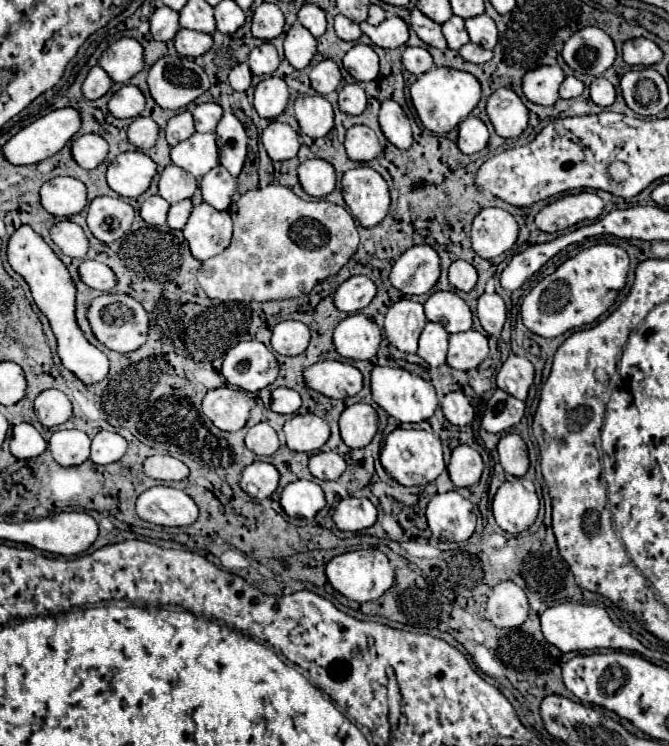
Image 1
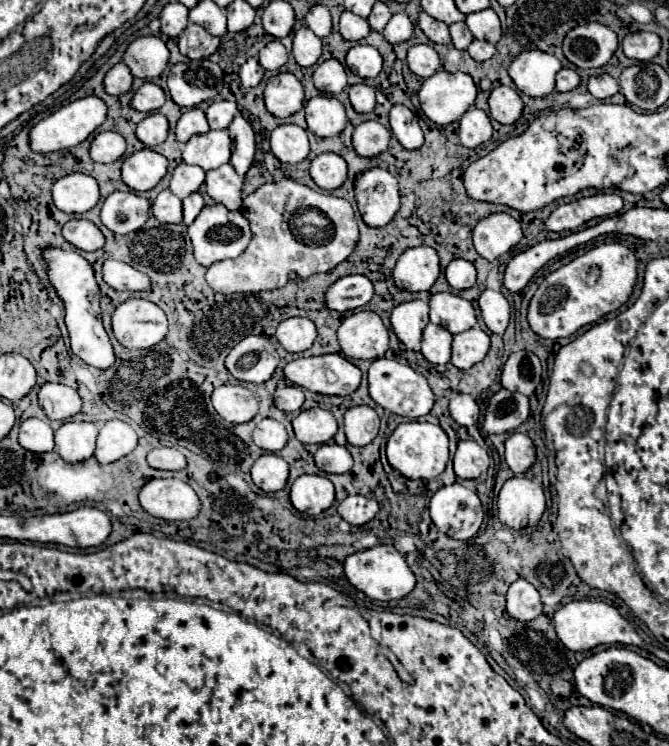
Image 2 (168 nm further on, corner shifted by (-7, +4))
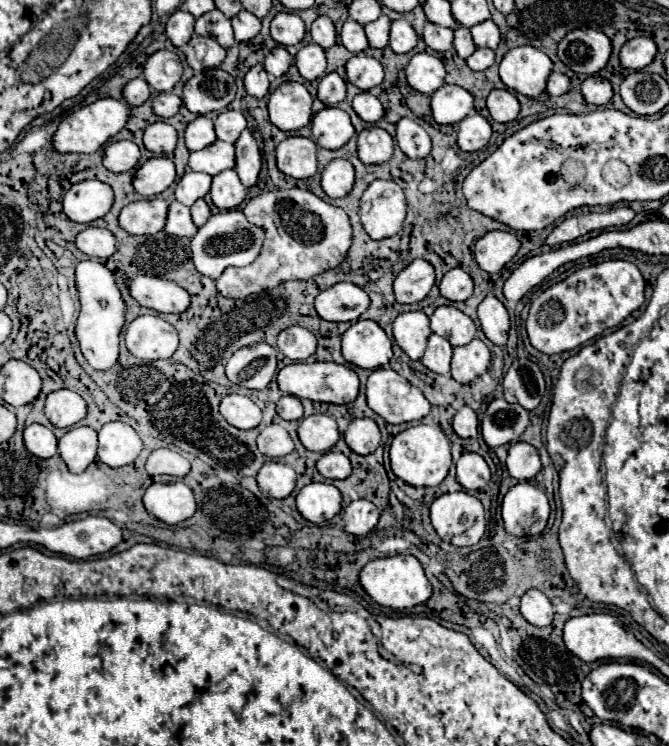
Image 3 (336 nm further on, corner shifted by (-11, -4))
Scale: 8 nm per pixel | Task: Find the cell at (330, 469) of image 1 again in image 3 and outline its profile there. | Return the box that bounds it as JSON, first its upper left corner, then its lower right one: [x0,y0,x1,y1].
[318,450,352,480]

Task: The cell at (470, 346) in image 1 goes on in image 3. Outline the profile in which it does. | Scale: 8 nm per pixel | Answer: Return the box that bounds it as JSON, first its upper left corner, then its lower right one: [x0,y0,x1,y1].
[452,338,490,384]

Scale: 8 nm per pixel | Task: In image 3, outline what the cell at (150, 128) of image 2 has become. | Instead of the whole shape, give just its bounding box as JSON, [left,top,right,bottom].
[144,122,178,154]

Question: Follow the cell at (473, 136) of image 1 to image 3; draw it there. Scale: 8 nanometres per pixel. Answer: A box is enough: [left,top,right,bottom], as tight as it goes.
[458,112,492,152]

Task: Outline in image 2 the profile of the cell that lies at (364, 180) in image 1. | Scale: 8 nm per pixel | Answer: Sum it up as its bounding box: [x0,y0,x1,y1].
[356,168,400,228]

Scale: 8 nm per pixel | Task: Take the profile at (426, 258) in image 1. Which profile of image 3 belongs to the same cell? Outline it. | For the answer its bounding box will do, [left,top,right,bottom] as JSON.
[394,260,434,304]

